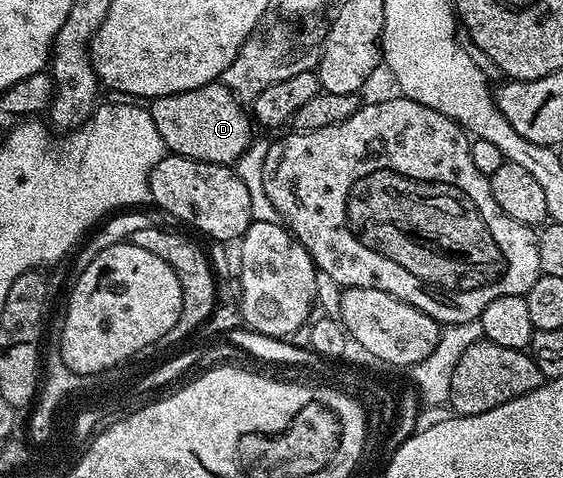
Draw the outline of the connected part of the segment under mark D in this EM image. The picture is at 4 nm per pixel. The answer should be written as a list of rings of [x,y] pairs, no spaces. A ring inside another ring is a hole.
[[[220,81],[208,83],[199,89],[191,89],[174,95],[161,95],[148,104],[151,121],[155,121],[155,129],[159,129],[159,137],[163,137],[166,148],[172,154],[182,155],[188,159],[198,159],[204,163],[236,164],[237,158],[247,150],[255,138],[254,120],[250,112],[243,108],[242,100],[225,87]]]

